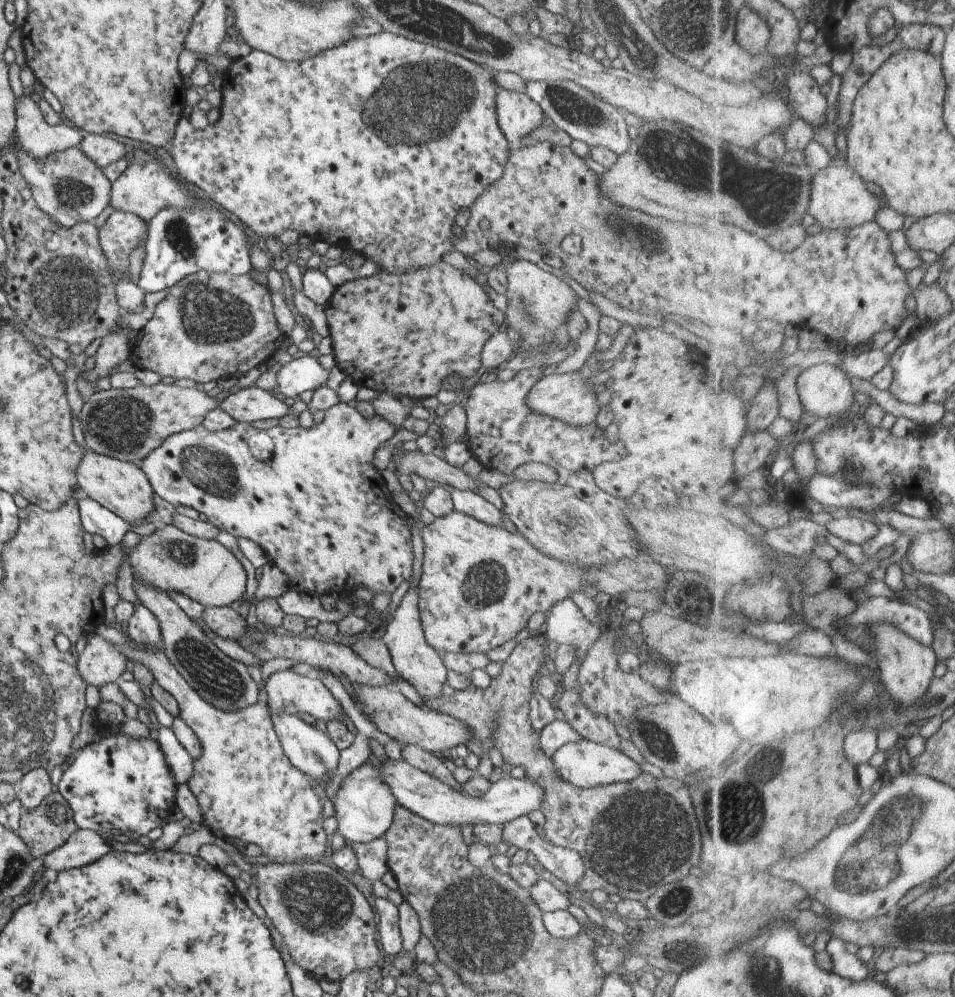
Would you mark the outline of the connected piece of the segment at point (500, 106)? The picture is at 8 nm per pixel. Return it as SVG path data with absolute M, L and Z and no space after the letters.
M499 90L495 98L496 122L509 144L518 143L543 122L542 109L525 93Z

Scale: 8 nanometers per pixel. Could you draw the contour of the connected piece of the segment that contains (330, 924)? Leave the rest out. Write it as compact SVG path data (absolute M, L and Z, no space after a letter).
M317 861L301 862L301 864L257 864L251 865L253 868L252 893L254 894L261 909L265 912L265 921L269 923L272 928L277 930L281 934L283 940L282 944L287 947L291 961L297 964L305 973L309 974L311 978L321 981L322 979L327 981L341 981L347 974L353 972L353 970L369 970L374 964L381 963L379 960L379 950L377 944L375 944L375 920L373 920L373 912L367 904L365 897L359 892L353 884L351 884L345 876L341 876L339 872L331 870L329 866L321 864Z

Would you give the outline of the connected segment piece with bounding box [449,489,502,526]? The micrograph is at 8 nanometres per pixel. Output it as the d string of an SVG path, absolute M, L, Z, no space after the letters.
M454 489L449 494L455 512L471 516L483 524L502 526L501 510L497 510L488 500L483 500L473 491L459 491Z

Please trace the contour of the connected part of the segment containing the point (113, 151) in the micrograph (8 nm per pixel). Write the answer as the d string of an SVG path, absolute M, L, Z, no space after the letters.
M94 133L84 134L79 148L84 157L91 160L91 163L100 170L112 162L124 159L127 151L127 147L124 147L121 142L117 142L109 136L100 136Z

